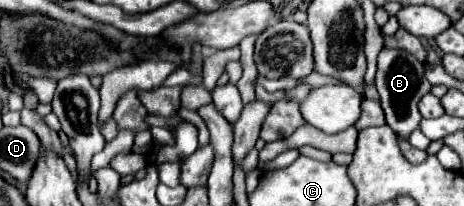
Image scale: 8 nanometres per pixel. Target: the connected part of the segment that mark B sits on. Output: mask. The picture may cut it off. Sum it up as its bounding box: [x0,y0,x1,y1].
[376,48,432,136]

